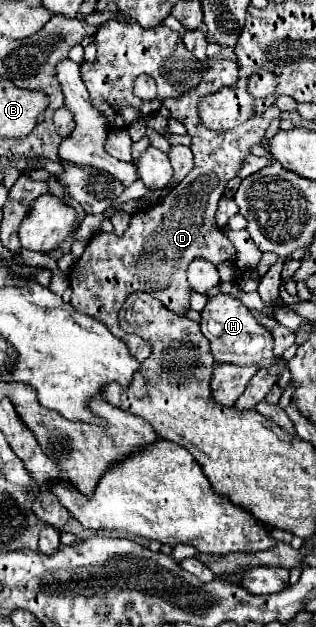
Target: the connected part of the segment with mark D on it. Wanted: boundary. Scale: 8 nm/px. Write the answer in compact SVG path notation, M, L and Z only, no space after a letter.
M218 61L214 67L204 71L202 83L190 93L178 99L164 99L164 107L170 109L172 117L186 125L188 135L192 137L192 153L194 167L180 181L180 185L158 205L140 211L132 217L128 231L122 237L114 233L98 233L88 243L84 255L76 261L74 269L68 273L68 281L72 287L72 305L108 325L108 329L126 341L132 353L140 353L140 361L144 361L152 353L152 345L148 345L140 335L132 335L120 329L118 311L122 309L126 297L136 291L150 293L170 311L184 317L190 309L192 287L186 279L188 265L194 259L204 259L214 265L236 259L236 249L230 239L216 229L214 213L220 197L224 195L226 183L236 177L242 161L250 155L250 145L260 143L268 125L280 115L276 105L268 107L266 113L248 119L244 125L216 133L202 125L200 115L196 113L196 103L204 95L214 93L222 87L232 86L238 80L239 66L232 61Z

